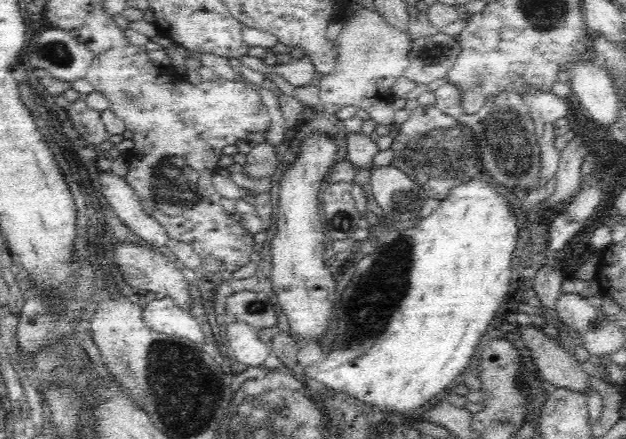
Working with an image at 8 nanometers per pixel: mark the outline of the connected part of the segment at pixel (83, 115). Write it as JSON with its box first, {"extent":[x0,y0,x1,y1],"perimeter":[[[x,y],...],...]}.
{"extent":[66,94,110,146],"perimeter":[[[80,94],[76,100],[70,101],[66,112],[73,127],[88,144],[98,146],[108,141],[110,136],[102,122],[102,117],[98,111],[88,106],[85,95]]]}

